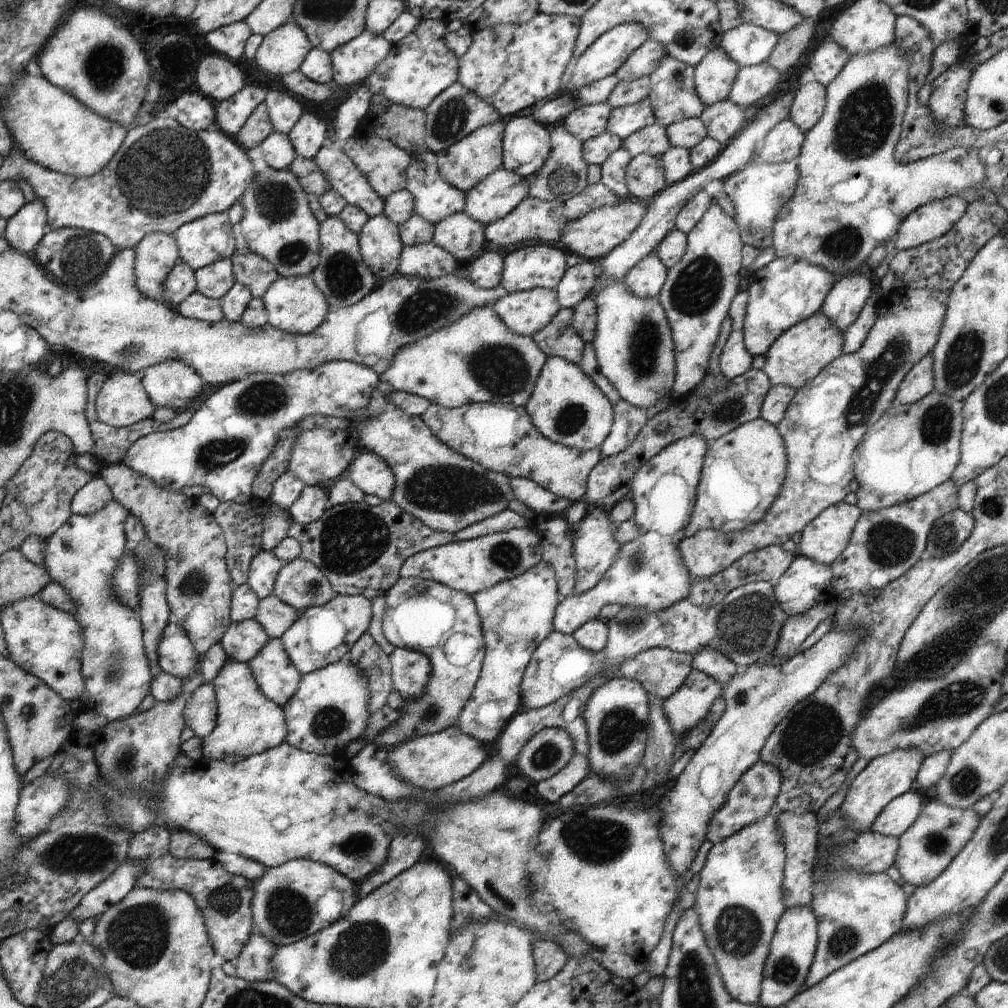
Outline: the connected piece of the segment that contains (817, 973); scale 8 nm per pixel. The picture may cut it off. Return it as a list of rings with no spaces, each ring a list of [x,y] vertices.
[[[816,866],[813,872],[816,872],[814,877],[822,876],[822,880],[813,881],[811,888],[810,905],[818,920],[818,938],[805,988],[820,984],[832,972],[890,940],[902,929],[907,901],[902,887],[885,872],[860,874],[852,868],[822,870],[820,866]]]

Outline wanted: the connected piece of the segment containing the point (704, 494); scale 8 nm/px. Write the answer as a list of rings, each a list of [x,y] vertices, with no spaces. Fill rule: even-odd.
[[[762,417],[742,424],[718,438],[716,442],[711,442],[703,460],[700,482],[696,489],[696,504],[682,535],[691,537],[700,530],[719,530],[724,531],[724,534],[730,534],[730,532],[740,532],[750,524],[764,520],[764,516],[768,514],[768,510],[772,508],[774,500],[782,490],[787,470],[788,458],[784,440],[777,426],[766,422]]]

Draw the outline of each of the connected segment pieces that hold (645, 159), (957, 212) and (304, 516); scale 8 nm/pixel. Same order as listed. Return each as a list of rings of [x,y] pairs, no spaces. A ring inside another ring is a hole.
[[[640,153],[632,157],[626,169],[626,186],[632,198],[644,200],[660,194],[667,187],[659,156]]]
[[[948,196],[920,206],[900,224],[894,237],[896,250],[908,250],[944,236],[964,216],[966,207],[959,196]]]
[[[306,486],[300,498],[288,508],[289,516],[298,524],[307,525],[320,520],[329,507],[330,502],[326,488]]]

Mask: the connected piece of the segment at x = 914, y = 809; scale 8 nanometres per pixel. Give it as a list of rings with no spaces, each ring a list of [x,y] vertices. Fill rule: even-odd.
[[[908,790],[892,799],[876,817],[870,831],[887,837],[902,836],[916,822],[924,803],[920,791]]]

